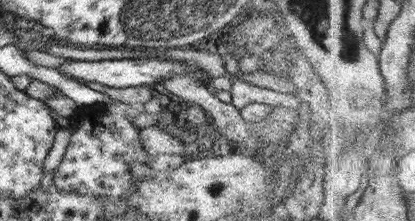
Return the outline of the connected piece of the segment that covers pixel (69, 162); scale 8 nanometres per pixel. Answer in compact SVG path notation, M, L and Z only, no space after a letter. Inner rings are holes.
M105 95L101 102L77 106L74 111L75 116L68 118L66 127L71 128L71 134L60 163L52 172L52 185L63 192L79 192L87 196L128 196L134 188L129 166L133 162L143 162L146 155L140 147L139 131L142 128L131 122L142 111Z

